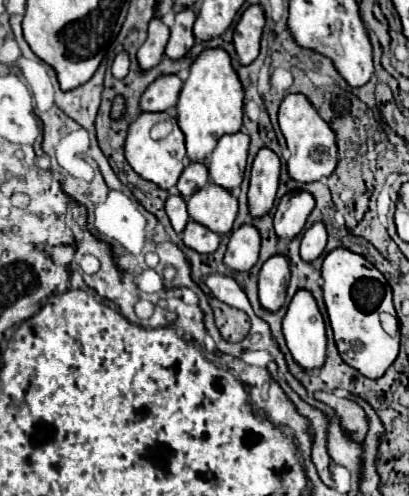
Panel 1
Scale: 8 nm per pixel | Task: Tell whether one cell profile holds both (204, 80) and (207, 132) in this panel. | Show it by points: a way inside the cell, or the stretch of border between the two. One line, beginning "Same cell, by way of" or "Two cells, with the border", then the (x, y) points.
Same cell, by way of (200, 106)

